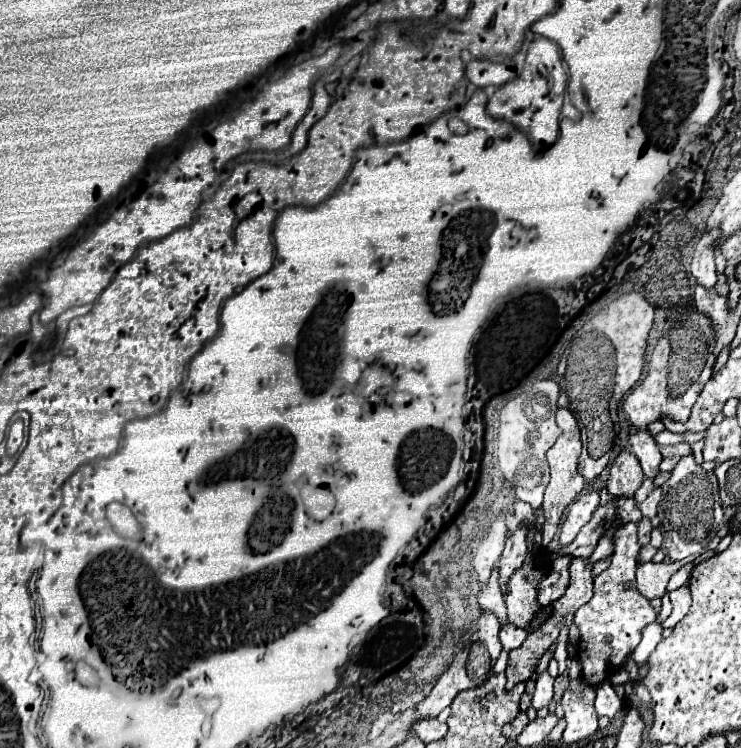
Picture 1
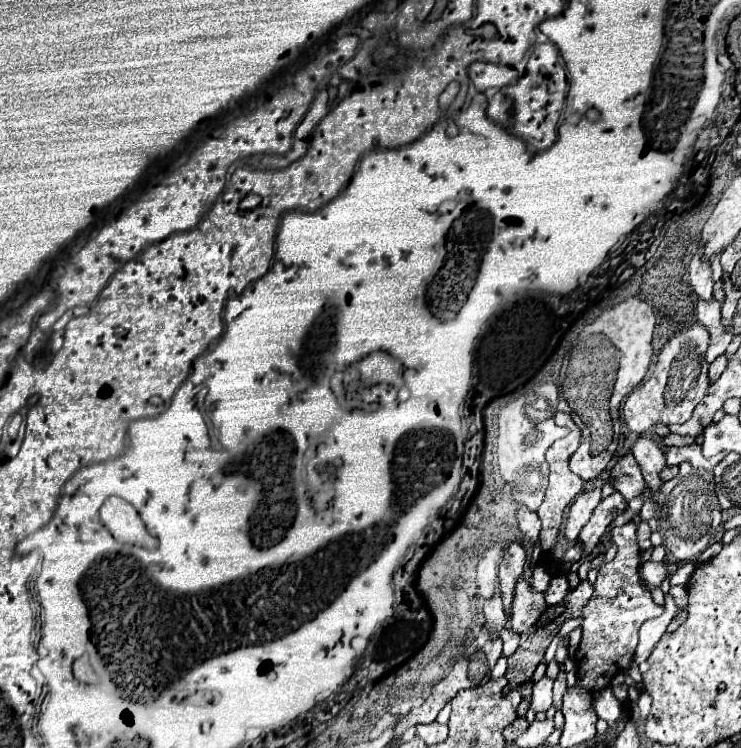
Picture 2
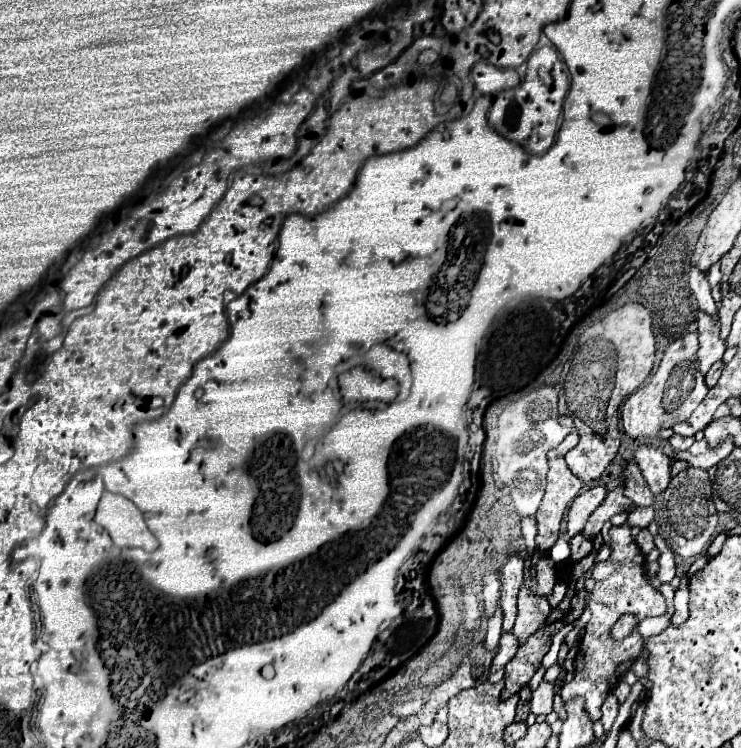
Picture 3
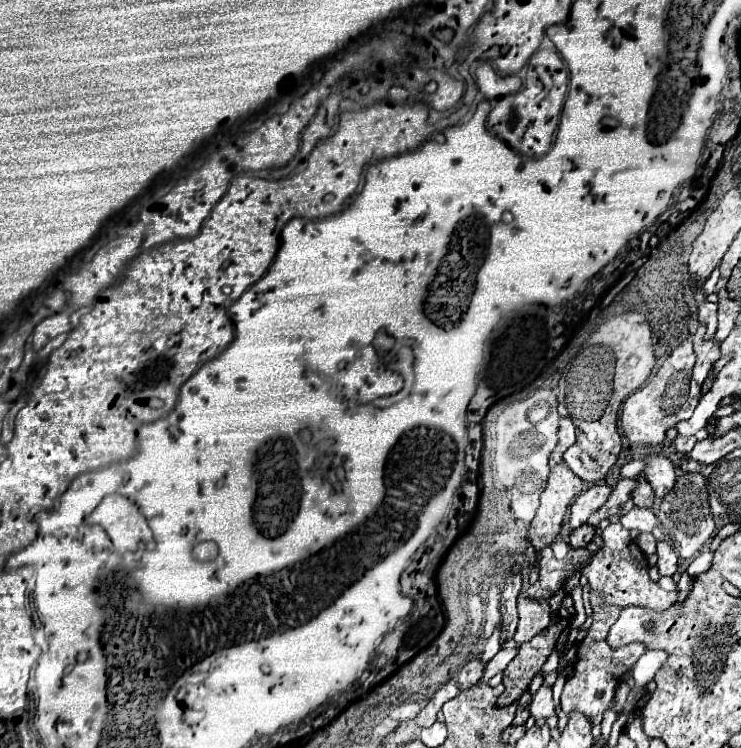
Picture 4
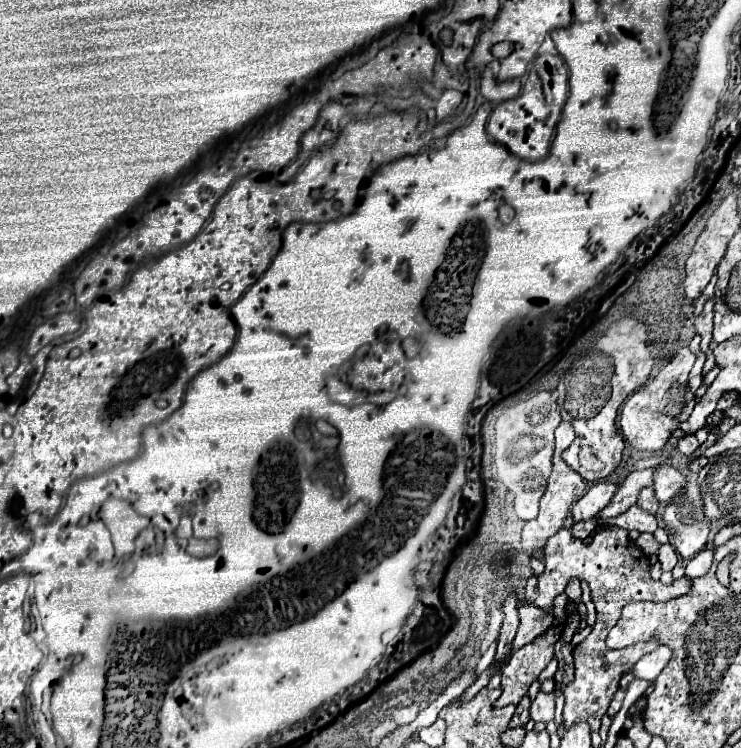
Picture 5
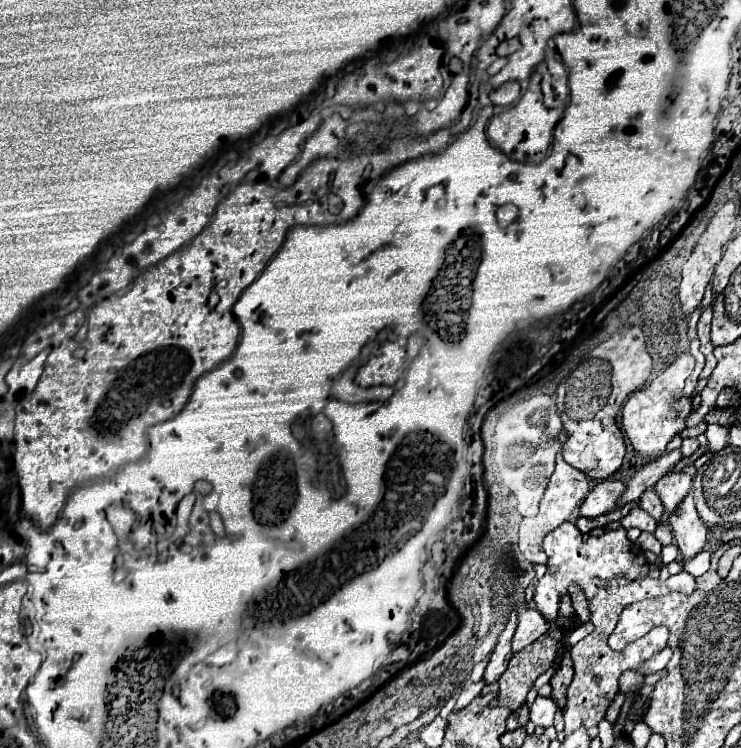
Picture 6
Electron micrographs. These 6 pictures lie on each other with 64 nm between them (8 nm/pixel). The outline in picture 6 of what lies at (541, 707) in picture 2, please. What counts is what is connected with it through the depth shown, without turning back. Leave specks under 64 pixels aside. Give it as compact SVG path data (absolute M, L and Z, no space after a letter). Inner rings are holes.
M538 696L536 702L530 706L530 720L536 726L542 726L542 728L552 726L554 714L556 714L556 704L552 696Z

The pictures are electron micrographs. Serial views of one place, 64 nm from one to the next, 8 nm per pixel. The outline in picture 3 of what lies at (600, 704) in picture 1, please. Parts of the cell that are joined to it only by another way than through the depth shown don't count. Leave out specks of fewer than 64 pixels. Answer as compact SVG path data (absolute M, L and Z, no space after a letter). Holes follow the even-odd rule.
M608 692L608 696L606 696L606 700L604 700L604 704L602 704L602 724L604 724L604 730L606 732L610 732L610 728L612 728L612 724L614 724L614 718L616 718L616 714L618 714L618 700L616 700L616 696L612 694L612 692Z

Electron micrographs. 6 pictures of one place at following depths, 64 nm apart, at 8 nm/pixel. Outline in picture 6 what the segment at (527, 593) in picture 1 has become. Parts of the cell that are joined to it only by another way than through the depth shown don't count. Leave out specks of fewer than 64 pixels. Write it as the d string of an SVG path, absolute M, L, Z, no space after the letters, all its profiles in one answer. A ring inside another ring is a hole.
M526 608L518 618L518 628L512 640L512 652L520 652L528 644L532 644L536 638L548 632L548 628L548 620L544 620L544 616L536 608Z

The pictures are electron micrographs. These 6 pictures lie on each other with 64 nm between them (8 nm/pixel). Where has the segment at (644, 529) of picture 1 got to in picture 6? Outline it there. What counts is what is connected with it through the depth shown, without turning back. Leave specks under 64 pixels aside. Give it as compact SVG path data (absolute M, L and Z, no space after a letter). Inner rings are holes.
M642 532L636 542L638 542L638 546L640 546L642 550L650 550L650 552L654 552L656 556L658 556L660 550L662 550L662 544L660 544L660 542L654 538L654 534L650 534L650 532Z

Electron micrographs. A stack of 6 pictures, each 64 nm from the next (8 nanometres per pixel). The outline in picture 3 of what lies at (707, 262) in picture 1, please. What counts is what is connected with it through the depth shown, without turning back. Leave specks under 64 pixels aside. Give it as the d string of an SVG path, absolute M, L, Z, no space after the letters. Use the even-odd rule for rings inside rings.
M690 268L690 290L696 296L700 310L704 310L704 312L708 312L712 316L718 312L718 308L714 304L714 298L712 298L712 290L710 290L708 278L706 278L704 272L700 272L696 268Z

